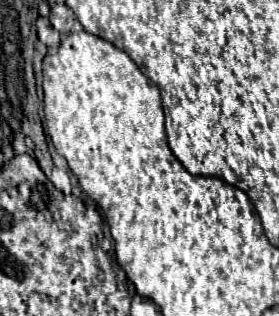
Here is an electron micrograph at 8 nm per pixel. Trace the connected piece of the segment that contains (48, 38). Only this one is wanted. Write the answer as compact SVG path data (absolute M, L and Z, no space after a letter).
M39 18L39 20L37 20L37 34L39 34L39 40L41 40L45 46L53 46L53 48L59 46L61 34L55 32L55 28L49 24L49 18Z

